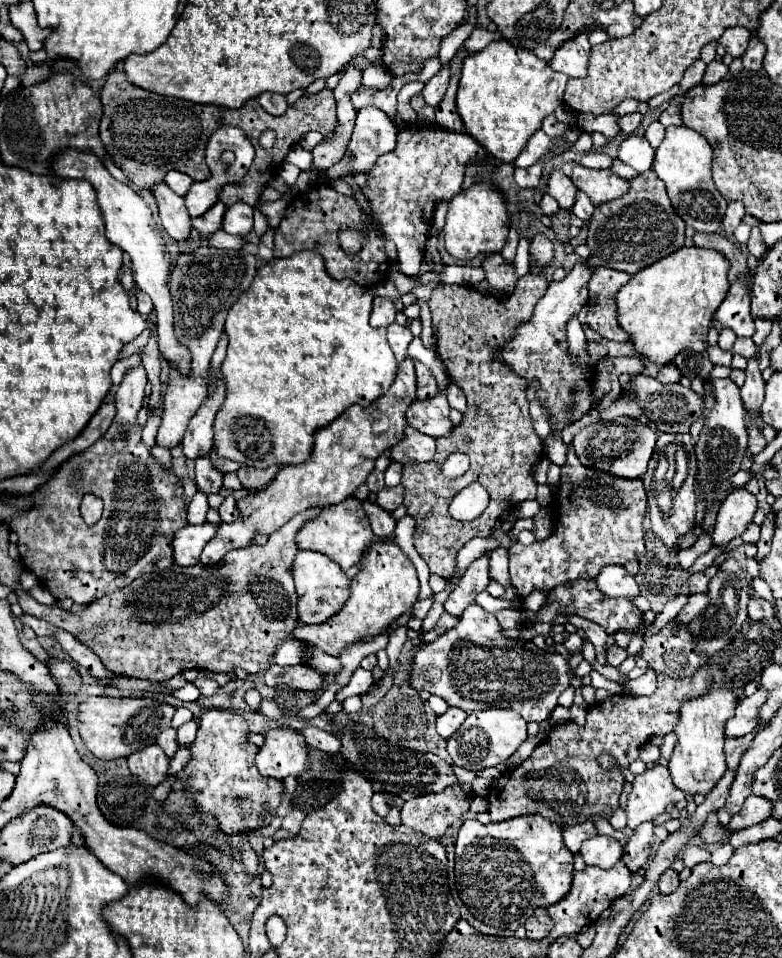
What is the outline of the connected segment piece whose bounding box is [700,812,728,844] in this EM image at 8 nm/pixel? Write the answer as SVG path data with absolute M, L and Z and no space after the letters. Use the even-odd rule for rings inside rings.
M710 812L706 818L706 826L700 832L700 838L704 840L704 844L712 844L712 842L726 842L728 834L722 830L722 826L718 824L716 812Z

